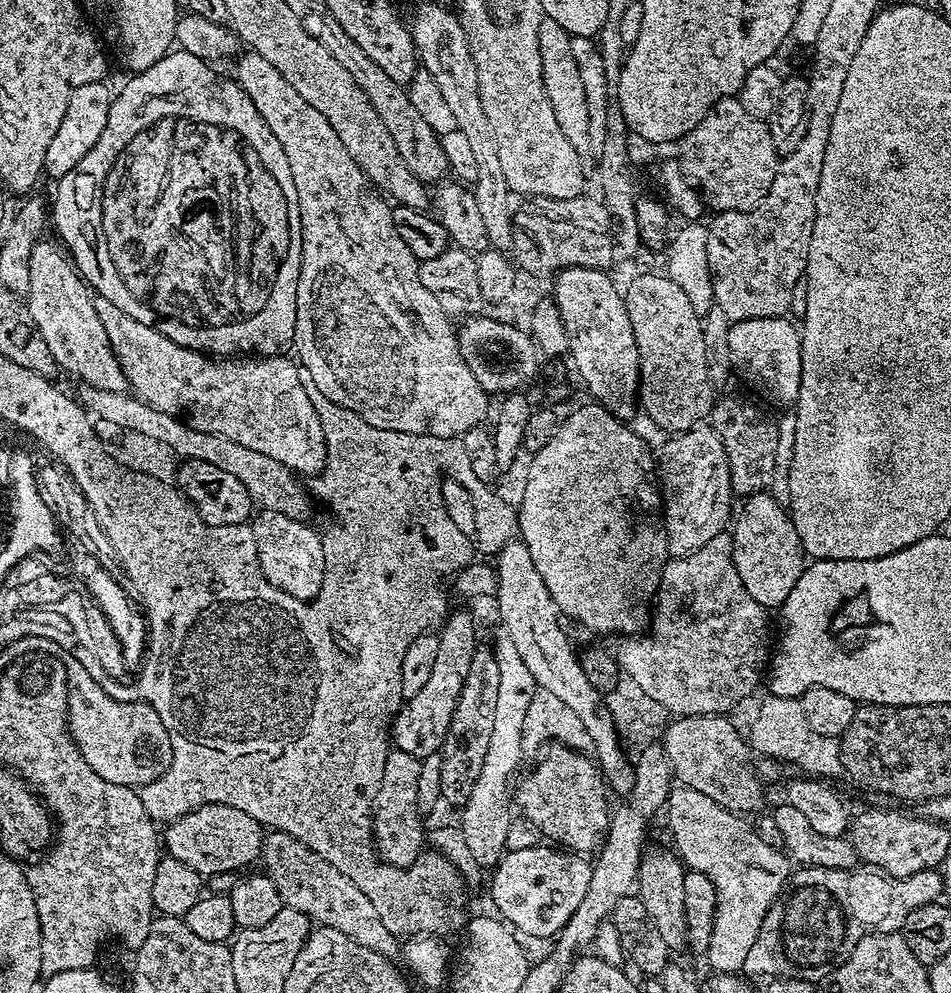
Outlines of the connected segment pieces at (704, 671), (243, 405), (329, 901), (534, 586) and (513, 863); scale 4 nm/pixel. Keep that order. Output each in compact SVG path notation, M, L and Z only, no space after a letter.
M725 530L714 534L714 538L710 538L706 546L694 550L694 554L669 559L660 575L660 586L656 589L650 627L643 635L625 635L621 639L624 641L614 648L614 655L620 663L621 673L638 682L655 701L668 709L680 704L680 716L728 714L759 684L761 687L762 673L770 660L768 616L769 609L754 602L754 598L750 598L750 590L742 586L738 566L734 566L732 534Z
M93 295L92 305L94 310L98 310L98 318L102 318L106 338L110 338L110 346L124 370L124 376L128 379L128 388L134 393L135 399L143 400L145 404L154 406L171 416L179 416L194 430L202 430L206 434L218 434L222 438L231 438L234 442L239 442L241 446L246 446L250 450L258 450L258 454L266 454L268 457L274 458L274 462L282 462L282 466L286 466L291 472L295 472L301 477L311 478L322 471L328 457L328 447L322 430L322 422L318 418L318 410L314 410L314 402L310 402L310 388L302 375L301 369L293 361L292 365L287 360L289 358L287 355L257 356L255 354L240 354L235 358L217 358L211 354L195 352L195 350L186 346L178 346L178 342L166 338L166 334L162 334L150 326L142 326L142 322L130 318L130 314L122 314L122 310L118 310L118 306L114 306L114 302L106 302L106 298Z
M269 831L264 837L264 850L262 853L263 871L278 886L278 894L282 898L285 908L293 908L302 914L306 914L313 925L338 930L338 934L346 934L358 946L366 946L366 950L374 950L378 954L389 958L401 955L402 944L374 910L370 898L338 870L326 858L322 858L310 849L298 838L294 838L285 832Z
M515 538L502 546L494 557L496 570L496 595L494 603L500 611L500 624L503 635L514 642L522 662L526 662L526 670L534 674L537 689L556 695L586 726L586 734L590 734L591 755L594 757L605 785L620 798L627 798L634 790L633 761L624 753L625 745L621 735L607 710L602 694L590 686L585 672L580 665L577 649L572 649L568 641L568 632L560 625L562 613L556 607L554 598L550 598L550 590L546 590L546 582L542 582L542 574L534 570L534 558L530 558L530 550L526 550L524 541Z
M537 842L528 849L505 851L490 872L492 904L497 908L499 919L521 937L555 937L582 903L582 897L590 887L592 866L591 859L544 842Z

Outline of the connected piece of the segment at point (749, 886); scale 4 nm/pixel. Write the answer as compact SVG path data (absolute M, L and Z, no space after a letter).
M673 787L668 796L667 812L676 855L691 871L706 874L706 878L714 882L716 913L706 953L708 964L713 968L711 971L739 973L770 906L785 891L790 879L789 857L779 848L766 846L766 842L758 838L755 827L744 821L747 819L743 815L722 807L698 790Z

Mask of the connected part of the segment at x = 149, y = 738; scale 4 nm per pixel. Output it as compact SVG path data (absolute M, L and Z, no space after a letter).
M79 666L68 674L68 729L94 772L127 788L139 789L154 782L172 761L170 734L166 734L158 710L143 700L116 701Z

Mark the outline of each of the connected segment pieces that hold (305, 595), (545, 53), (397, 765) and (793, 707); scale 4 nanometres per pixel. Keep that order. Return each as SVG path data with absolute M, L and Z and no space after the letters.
M260 508L250 527L258 546L258 562L262 574L275 588L299 600L312 600L324 581L324 537L311 528L311 523L290 518L278 510Z
M545 19L538 30L538 46L542 50L542 78L546 86L546 94L550 98L550 106L554 106L554 114L558 117L558 126L562 126L562 134L574 146L581 158L587 157L587 152L594 148L591 130L590 113L587 105L586 87L583 86L578 63L575 62L571 50L572 37L558 22Z
M389 751L382 770L382 786L378 786L376 803L372 805L372 838L376 854L395 868L409 868L426 848L426 828L418 810L418 777L422 766L414 754Z
M769 695L768 700L760 704L756 717L752 720L752 736L750 744L761 757L781 761L788 756L784 764L802 768L803 773L814 778L832 778L828 776L845 775L842 766L842 754L840 753L840 741L835 736L817 734L808 723L806 714L802 714L802 706L799 699L791 696Z

